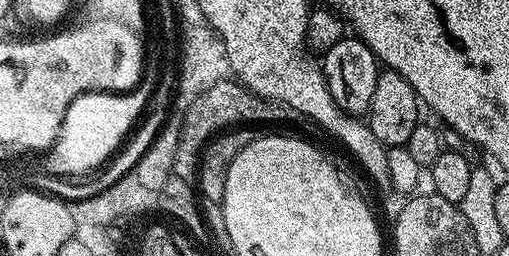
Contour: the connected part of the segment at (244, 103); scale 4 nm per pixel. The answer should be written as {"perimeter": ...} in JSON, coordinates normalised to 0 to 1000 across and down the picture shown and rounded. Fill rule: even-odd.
{"perimeter":[[[444,305],[432,324],[420,332],[420,348],[407,348],[379,395],[369,422],[358,434],[358,457],[352,469],[354,531],[350,535],[350,582],[342,594],[342,660],[338,676],[356,688],[360,699],[387,711],[387,652],[393,641],[393,617],[387,613],[387,582],[397,582],[409,566],[413,547],[466,488],[495,488],[487,480],[534,480],[540,465],[550,465],[562,449],[560,422],[528,402],[485,355],[470,316],[458,316]],[[432,324],[440,340],[440,363],[428,363]]]}

